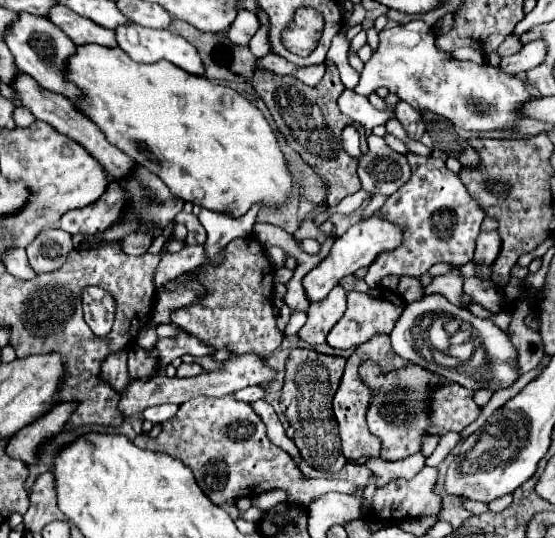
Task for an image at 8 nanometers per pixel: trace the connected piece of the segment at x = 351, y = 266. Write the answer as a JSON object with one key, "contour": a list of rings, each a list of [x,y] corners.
{"contour":[[[375,213],[373,217],[369,217],[367,221],[359,221],[357,225],[353,225],[351,229],[347,229],[341,237],[335,239],[331,253],[317,265],[313,267],[305,277],[303,277],[303,289],[305,295],[311,303],[321,301],[323,297],[327,297],[327,293],[339,283],[339,279],[343,279],[345,275],[355,273],[361,267],[369,267],[373,263],[373,259],[385,251],[385,249],[395,249],[401,243],[401,229],[395,225],[389,225],[387,221],[383,221],[379,217],[379,213]]]}

